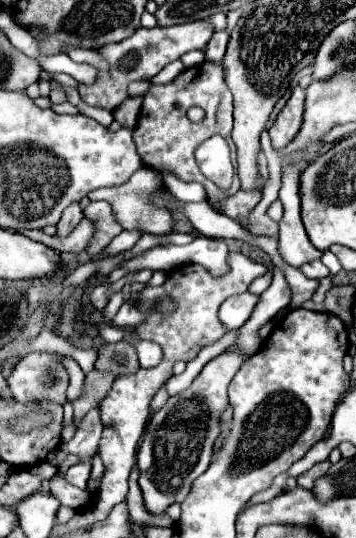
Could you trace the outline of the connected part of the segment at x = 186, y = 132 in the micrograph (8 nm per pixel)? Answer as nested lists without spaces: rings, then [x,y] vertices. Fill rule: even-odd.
[[[204,60],[198,66],[186,68],[182,74],[178,74],[168,84],[152,84],[150,90],[144,96],[140,120],[134,130],[134,142],[138,146],[138,154],[146,162],[146,166],[156,170],[172,170],[178,178],[186,182],[200,182],[206,188],[206,196],[212,208],[220,210],[220,202],[230,198],[234,192],[241,188],[240,179],[237,175],[236,146],[230,138],[232,132],[232,94],[224,82],[224,70],[222,62],[208,62]],[[190,106],[202,106],[206,116],[202,122],[188,120],[186,112]],[[212,134],[220,134],[228,140],[231,150],[231,159],[235,174],[232,186],[228,190],[216,188],[204,174],[200,174],[200,168],[194,160],[194,150]]]

